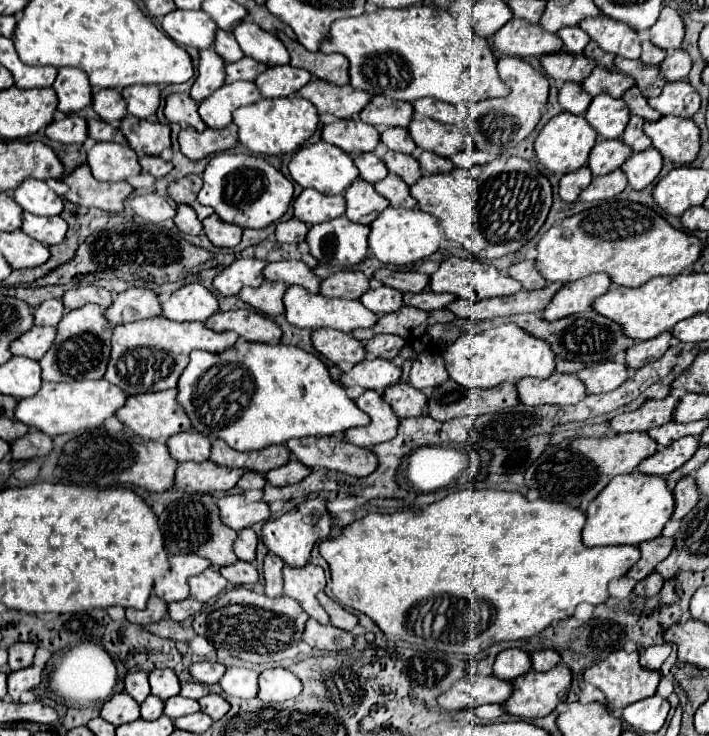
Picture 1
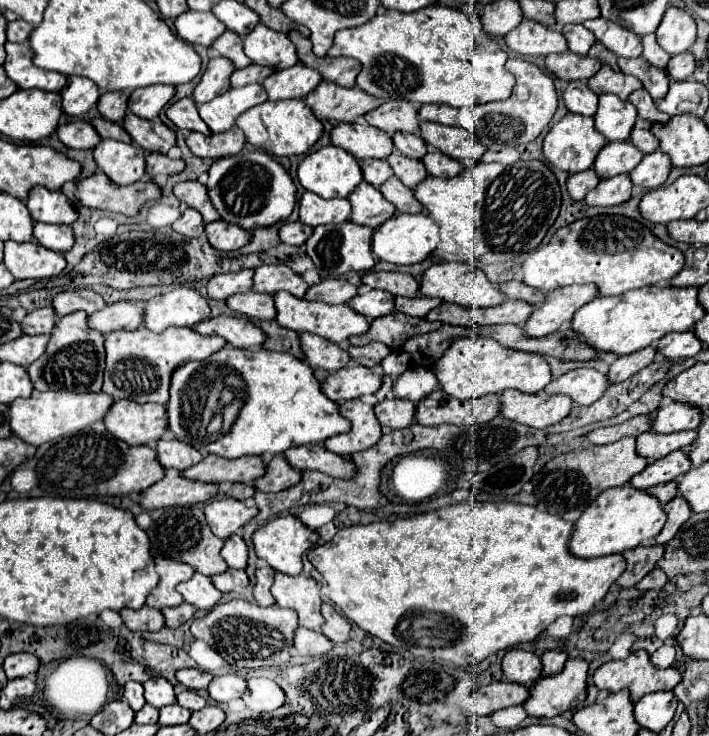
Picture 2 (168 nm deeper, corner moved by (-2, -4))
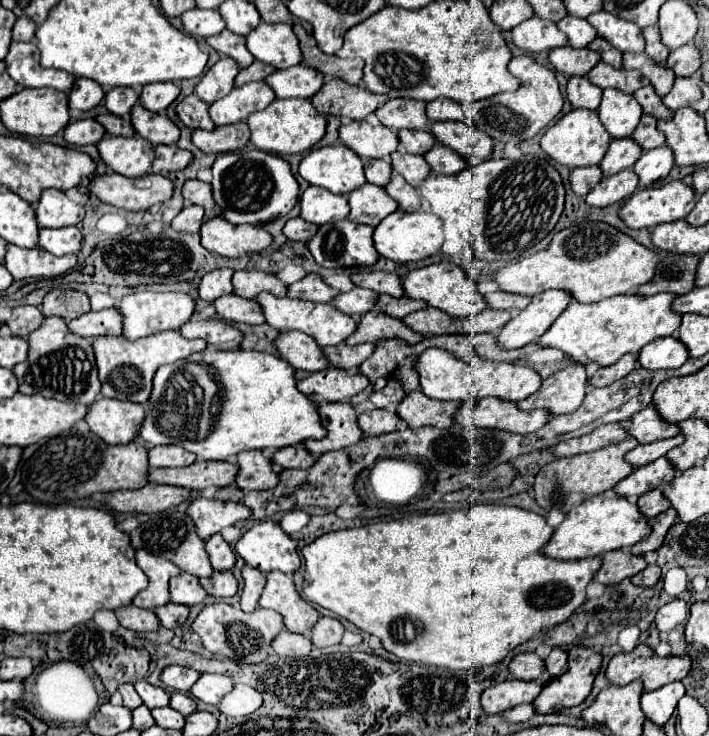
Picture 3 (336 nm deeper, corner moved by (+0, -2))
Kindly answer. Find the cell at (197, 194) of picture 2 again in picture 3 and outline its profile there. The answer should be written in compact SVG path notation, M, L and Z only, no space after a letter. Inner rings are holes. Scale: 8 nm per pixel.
M185 181L183 185L183 197L195 205L201 205L205 209L205 217L213 219L221 215L221 209L217 207L217 203L211 197L211 185L203 183L203 181Z

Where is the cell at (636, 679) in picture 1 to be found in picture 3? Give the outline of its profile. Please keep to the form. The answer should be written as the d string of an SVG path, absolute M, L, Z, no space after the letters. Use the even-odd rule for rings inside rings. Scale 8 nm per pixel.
M637 645L631 653L615 655L605 671L605 679L613 685L627 685L635 679L643 681L643 691L655 691L667 683L681 681L691 669L689 657L657 657L647 645Z

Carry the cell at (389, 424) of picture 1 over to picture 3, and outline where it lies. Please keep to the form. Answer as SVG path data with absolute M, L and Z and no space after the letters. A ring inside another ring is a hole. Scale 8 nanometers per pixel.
M321 403L319 415L325 423L327 437L321 441L305 441L305 447L313 457L345 449L363 439L363 431L357 425L357 411L351 403Z

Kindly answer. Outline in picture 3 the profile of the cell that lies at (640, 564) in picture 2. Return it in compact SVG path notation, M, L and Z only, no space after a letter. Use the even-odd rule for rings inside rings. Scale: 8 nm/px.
M625 549L611 551L603 555L603 565L601 565L601 571L597 571L595 581L605 585L615 585L615 583L621 583L623 579L631 579L633 575L641 573L645 565L647 561L641 555L633 555Z

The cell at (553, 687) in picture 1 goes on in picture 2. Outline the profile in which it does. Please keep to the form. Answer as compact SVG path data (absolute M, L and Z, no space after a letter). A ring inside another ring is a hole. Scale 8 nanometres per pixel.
M581 657L569 659L557 675L541 677L531 685L531 697L525 709L533 717L555 717L575 709L587 697L589 663Z

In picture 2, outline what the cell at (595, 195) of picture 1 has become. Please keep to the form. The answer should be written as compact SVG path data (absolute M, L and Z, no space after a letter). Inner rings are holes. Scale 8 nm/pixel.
M617 175L611 179L599 181L599 185L587 193L585 203L591 207L611 207L629 201L633 183L629 175Z

